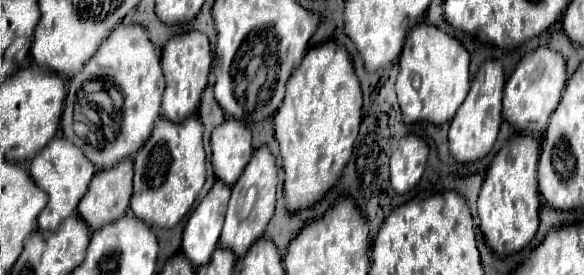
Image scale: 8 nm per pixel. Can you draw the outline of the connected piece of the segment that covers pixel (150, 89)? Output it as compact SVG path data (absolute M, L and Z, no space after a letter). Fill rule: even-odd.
M117 25L117 29L113 29L113 33L103 41L101 49L89 59L89 63L85 65L85 69L73 79L69 81L69 93L65 99L65 117L61 119L61 129L63 135L75 143L85 157L97 167L97 169L111 169L113 165L117 165L119 161L135 155L145 141L151 137L153 127L157 117L161 115L161 95L163 95L163 73L161 73L161 63L159 63L159 53L155 59L155 47L149 41L149 35L143 27L139 25ZM93 79L105 79L105 81L113 81L117 85L117 89L121 91L125 103L123 103L123 119L121 119L121 131L117 137L113 137L111 141L107 141L107 147L99 149L99 147L91 147L87 141L79 139L73 131L71 125L71 113L75 109L75 93L81 87L83 81L93 81Z

